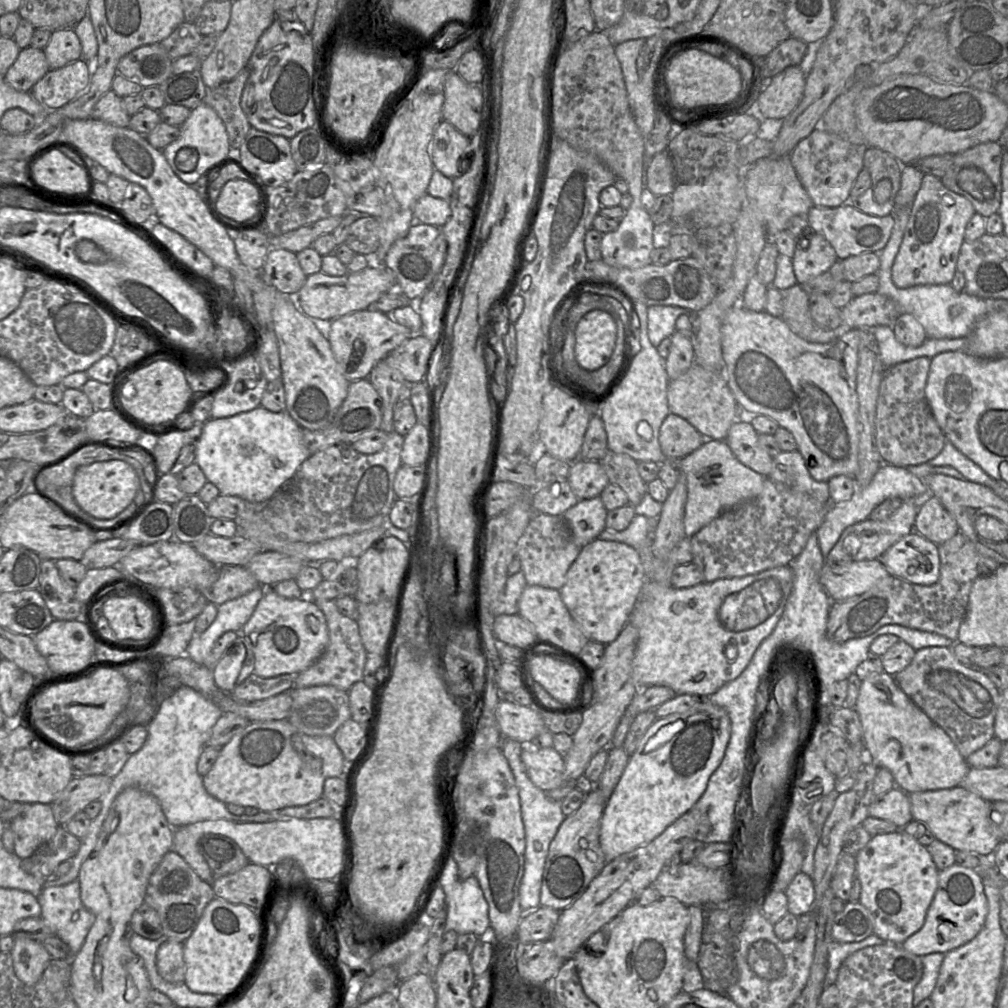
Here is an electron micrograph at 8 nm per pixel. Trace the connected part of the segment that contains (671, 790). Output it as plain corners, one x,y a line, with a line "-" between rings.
708,698
702,699
695,706
690,708
689,710
683,713
675,713
668,715
666,717
657,718
652,725
648,728
645,735
642,737
636,751
629,757
629,761
627,766
615,787
613,793
610,798
607,800
603,814
601,817
600,824
600,835
599,842
600,847
605,855
606,863
612,861
618,856
631,852
643,845
647,845
653,839
658,837
670,824
674,823
678,818
691,810
694,804
701,798
704,794
710,776
714,773
714,771
721,764
727,745
729,743
731,734
731,722
727,712
714,704
712,704

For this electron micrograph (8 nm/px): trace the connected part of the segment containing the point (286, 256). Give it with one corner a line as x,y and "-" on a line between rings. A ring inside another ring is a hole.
270,249
262,268
263,280
282,293
295,295
307,278
296,254
286,249

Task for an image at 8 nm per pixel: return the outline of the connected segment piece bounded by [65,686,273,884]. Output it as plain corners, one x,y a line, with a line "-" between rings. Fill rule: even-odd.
181,686
160,705
155,717
147,725
148,738
143,747
129,756
120,773
112,779
107,793
101,798
102,808
92,821
89,833
81,839
78,853
72,858
70,871
65,874
67,884
78,878
82,863
93,851
102,825
115,798
126,788
135,787
155,796
172,828
196,822
226,819
232,822
265,823
273,820
269,812
241,816
231,814
227,805
211,796
197,771
199,757
207,745
211,730
223,712
196,690

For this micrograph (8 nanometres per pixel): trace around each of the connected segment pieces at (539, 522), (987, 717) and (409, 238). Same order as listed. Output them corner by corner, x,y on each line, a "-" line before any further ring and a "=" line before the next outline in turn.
535,513
516,546
516,556
520,559
521,570
527,585
560,590
566,582
567,572
578,557
581,547
583,546
575,543
562,515
=
933,646
917,650
912,662
893,677
905,694
948,734
965,759
995,737
994,723
1001,692
983,671
960,663
951,647
=
414,222
408,234
392,244
384,260
384,266
394,273
396,286
383,293
366,310
387,314
397,308
409,306
410,299
420,299
440,272
446,253
447,242
439,227

